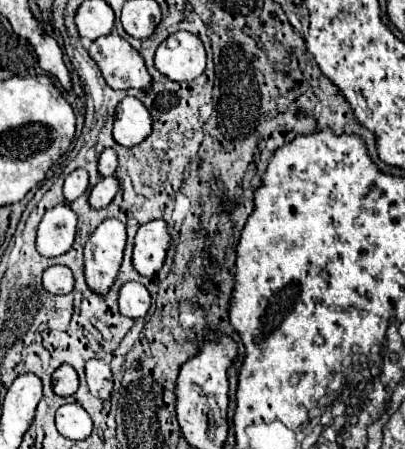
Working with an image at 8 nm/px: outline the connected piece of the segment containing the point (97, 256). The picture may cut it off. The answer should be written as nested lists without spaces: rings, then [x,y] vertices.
[[[105,219],[85,243],[85,279],[95,293],[105,293],[123,261],[125,225],[119,219]]]

